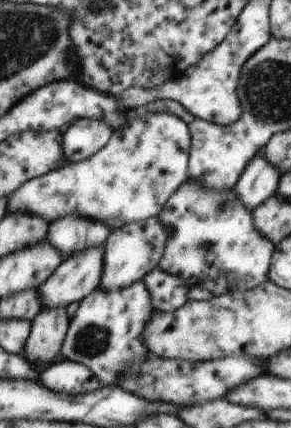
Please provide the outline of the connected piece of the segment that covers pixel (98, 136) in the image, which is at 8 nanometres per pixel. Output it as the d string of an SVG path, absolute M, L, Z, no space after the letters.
M90 117L75 120L63 132L62 147L66 149L67 161L81 162L90 159L108 145L112 135L112 129L102 121L94 121Z

